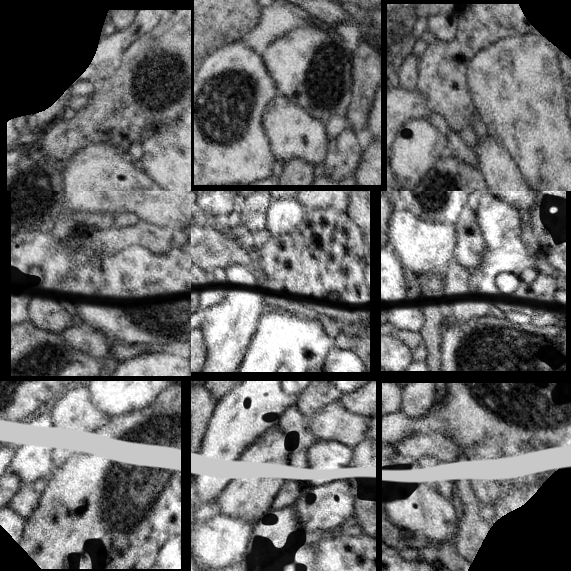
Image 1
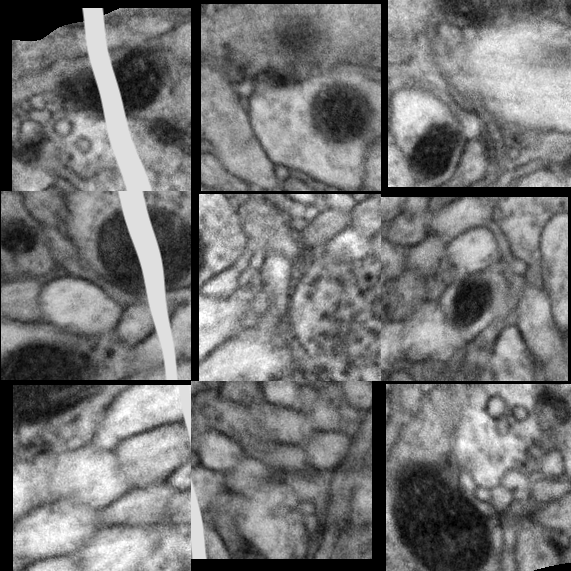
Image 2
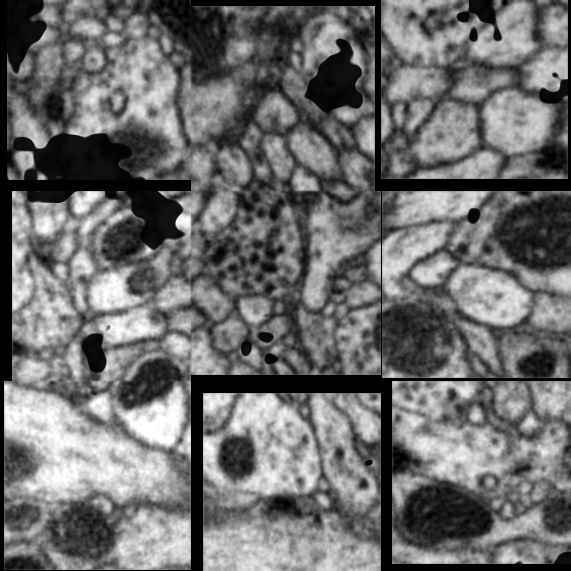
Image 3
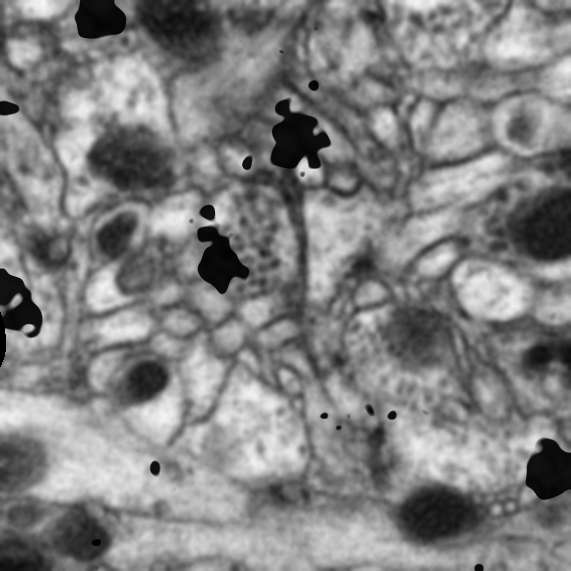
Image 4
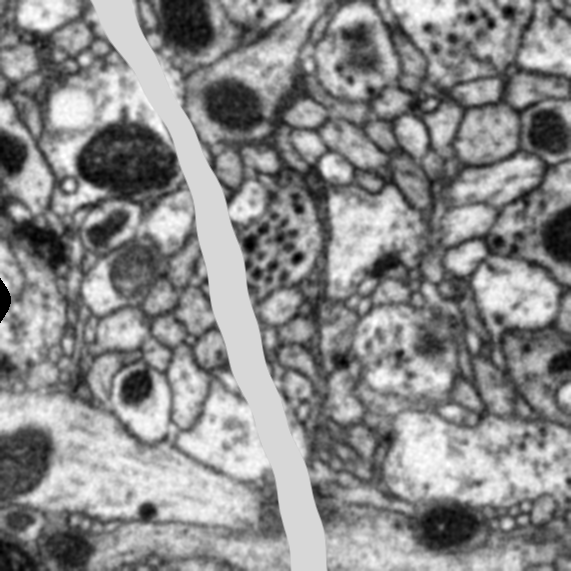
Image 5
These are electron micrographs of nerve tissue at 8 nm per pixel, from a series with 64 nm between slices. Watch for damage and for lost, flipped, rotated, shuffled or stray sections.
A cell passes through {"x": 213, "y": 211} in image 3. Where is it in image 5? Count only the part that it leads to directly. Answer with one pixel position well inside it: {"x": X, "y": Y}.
{"x": 249, "y": 204}

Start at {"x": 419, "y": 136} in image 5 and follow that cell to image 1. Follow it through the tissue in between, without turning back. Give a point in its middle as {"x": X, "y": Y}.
{"x": 325, "y": 458}

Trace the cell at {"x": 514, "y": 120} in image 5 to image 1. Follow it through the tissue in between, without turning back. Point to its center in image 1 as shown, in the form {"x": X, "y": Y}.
{"x": 249, "y": 493}

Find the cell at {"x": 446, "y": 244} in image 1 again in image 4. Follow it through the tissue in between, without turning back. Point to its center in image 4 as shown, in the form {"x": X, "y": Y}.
{"x": 172, "y": 222}

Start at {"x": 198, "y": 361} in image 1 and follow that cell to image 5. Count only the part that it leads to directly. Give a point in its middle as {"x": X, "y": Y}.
{"x": 463, "y": 261}

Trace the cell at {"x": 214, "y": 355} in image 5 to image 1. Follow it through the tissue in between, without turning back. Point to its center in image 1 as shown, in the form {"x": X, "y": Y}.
{"x": 296, "y": 180}

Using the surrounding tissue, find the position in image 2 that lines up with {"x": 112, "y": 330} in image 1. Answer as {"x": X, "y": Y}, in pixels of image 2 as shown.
{"x": 78, "y": 246}

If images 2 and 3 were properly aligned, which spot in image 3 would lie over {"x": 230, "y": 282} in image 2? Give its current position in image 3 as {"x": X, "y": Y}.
{"x": 351, "y": 296}

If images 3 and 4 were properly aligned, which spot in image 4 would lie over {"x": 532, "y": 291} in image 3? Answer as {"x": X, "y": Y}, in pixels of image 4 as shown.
{"x": 527, "y": 284}

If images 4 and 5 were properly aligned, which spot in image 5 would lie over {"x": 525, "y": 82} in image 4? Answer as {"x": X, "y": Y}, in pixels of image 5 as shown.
{"x": 547, "y": 91}

